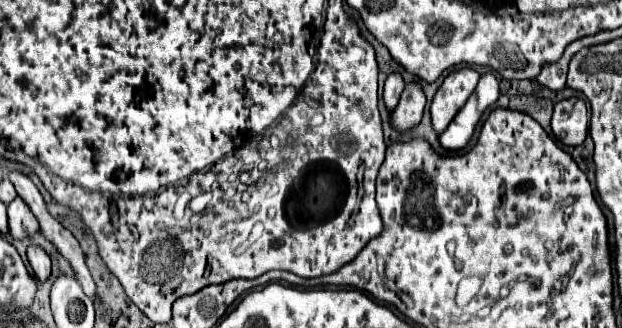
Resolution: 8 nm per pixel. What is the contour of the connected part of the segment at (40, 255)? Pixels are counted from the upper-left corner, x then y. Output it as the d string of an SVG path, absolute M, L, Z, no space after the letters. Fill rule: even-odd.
M28 247L28 261L32 265L32 271L38 281L46 281L52 273L50 257L40 247Z

